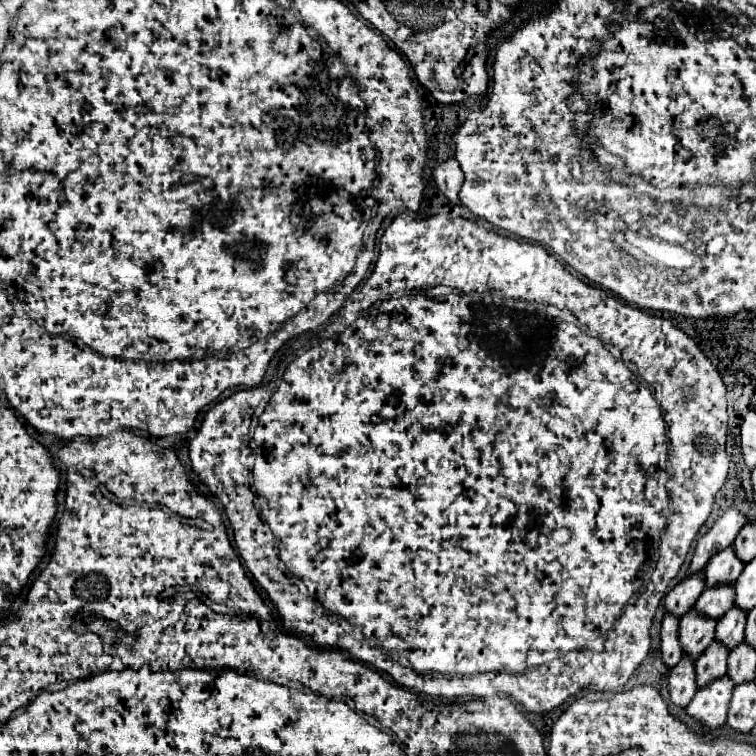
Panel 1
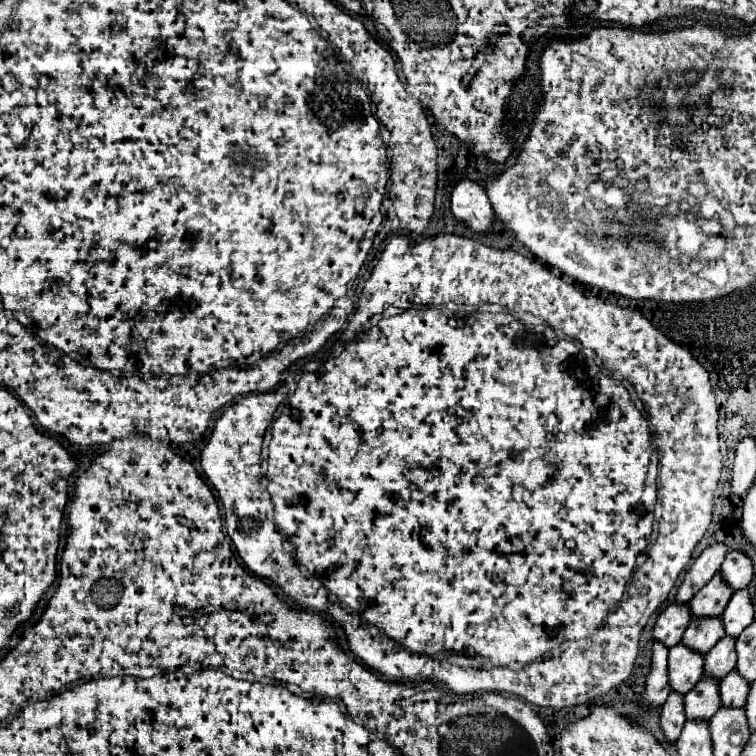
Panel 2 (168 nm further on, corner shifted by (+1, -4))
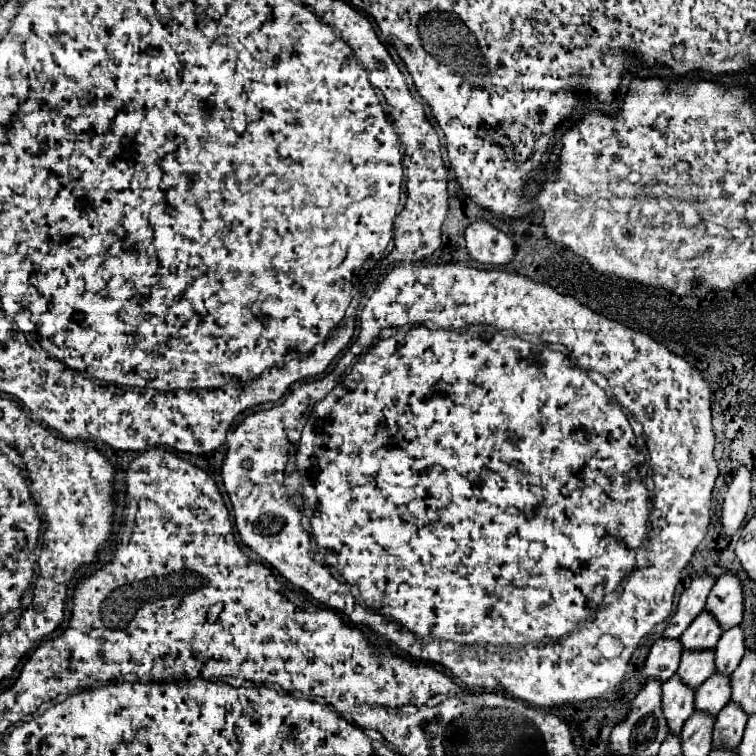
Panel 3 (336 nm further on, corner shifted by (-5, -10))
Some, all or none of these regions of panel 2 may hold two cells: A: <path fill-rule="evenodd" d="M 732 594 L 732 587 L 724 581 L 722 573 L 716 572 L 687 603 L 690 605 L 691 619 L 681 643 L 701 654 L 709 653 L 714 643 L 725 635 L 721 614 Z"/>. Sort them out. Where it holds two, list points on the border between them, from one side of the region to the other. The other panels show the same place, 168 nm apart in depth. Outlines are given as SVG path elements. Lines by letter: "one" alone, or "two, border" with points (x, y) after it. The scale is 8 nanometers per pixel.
A: two, border (720, 615), (705, 616), (691, 617)

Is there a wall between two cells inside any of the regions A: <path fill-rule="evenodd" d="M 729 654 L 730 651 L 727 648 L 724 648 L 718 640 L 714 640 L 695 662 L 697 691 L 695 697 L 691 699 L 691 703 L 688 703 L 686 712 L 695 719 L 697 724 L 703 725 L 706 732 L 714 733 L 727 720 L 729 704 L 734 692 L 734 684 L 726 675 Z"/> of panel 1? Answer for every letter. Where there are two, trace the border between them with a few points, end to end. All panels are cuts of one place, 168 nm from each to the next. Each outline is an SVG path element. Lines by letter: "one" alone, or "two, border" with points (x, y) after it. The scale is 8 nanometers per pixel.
A: two, border (725, 674), (723, 677), (716, 678), (697, 689)

